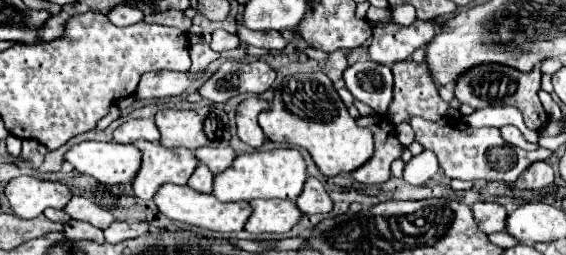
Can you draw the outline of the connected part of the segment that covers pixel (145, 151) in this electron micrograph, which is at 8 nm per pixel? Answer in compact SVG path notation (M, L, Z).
M136 140L134 146L142 152L142 166L134 176L132 190L134 196L142 200L152 200L154 192L166 184L186 184L198 160L192 150L186 148L164 148L154 142Z

